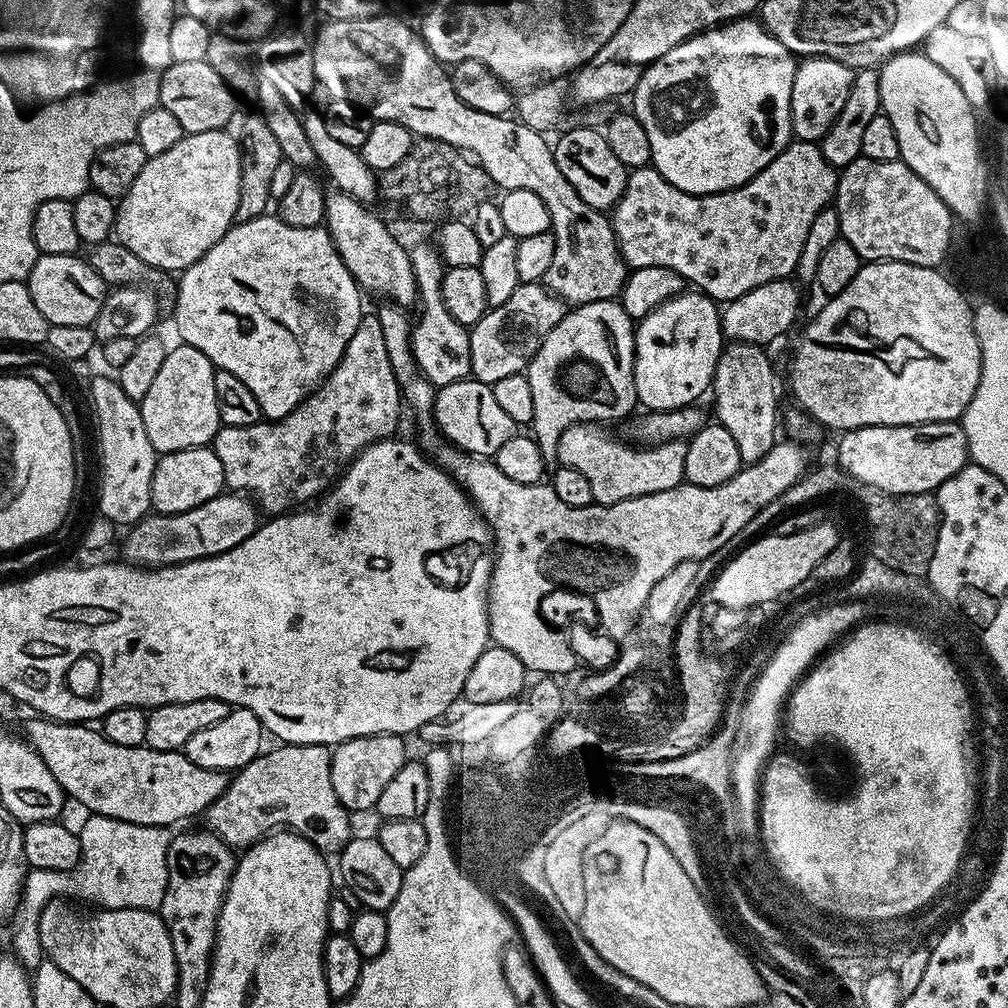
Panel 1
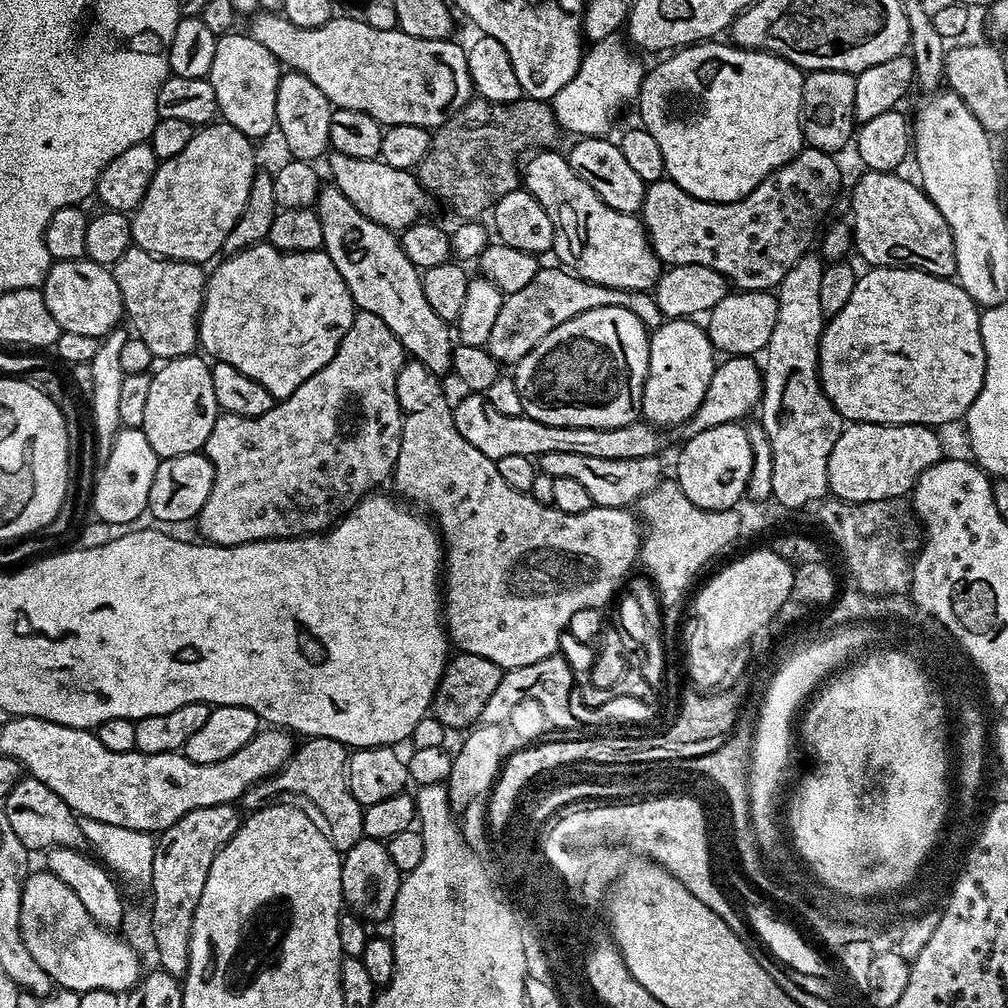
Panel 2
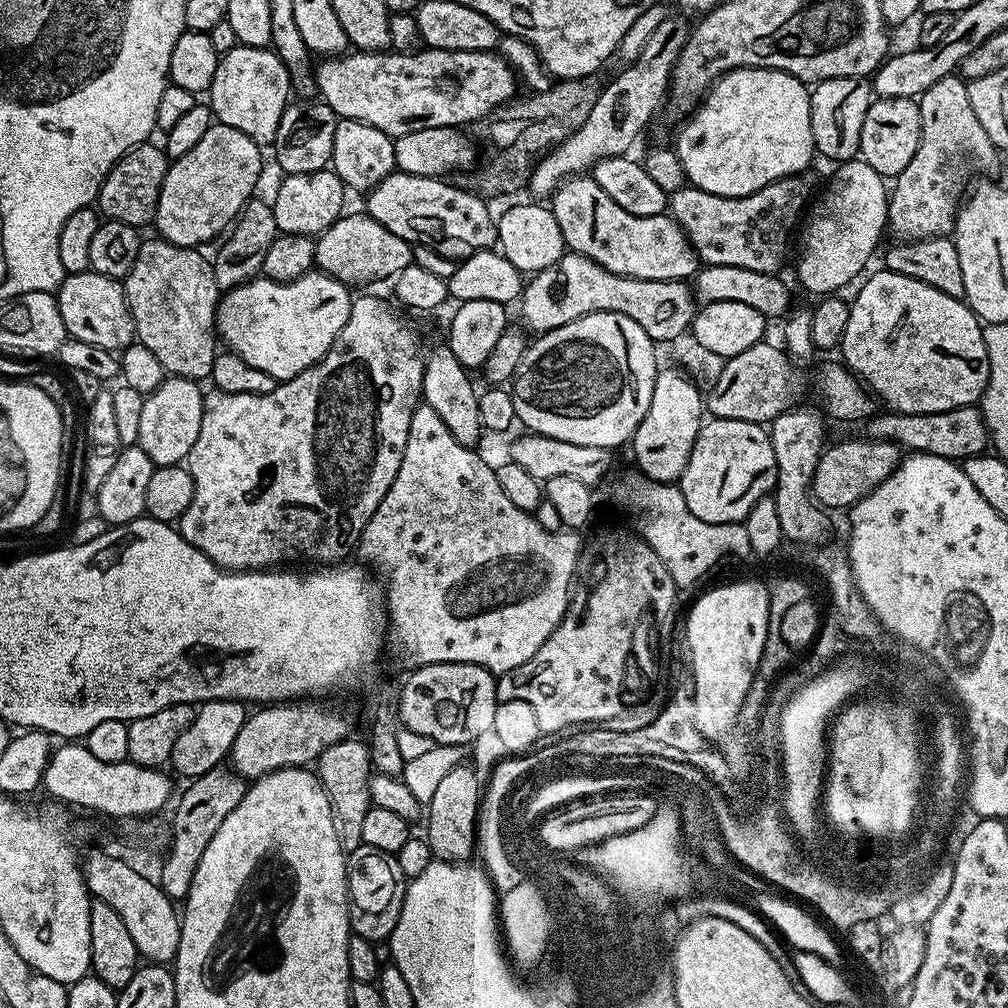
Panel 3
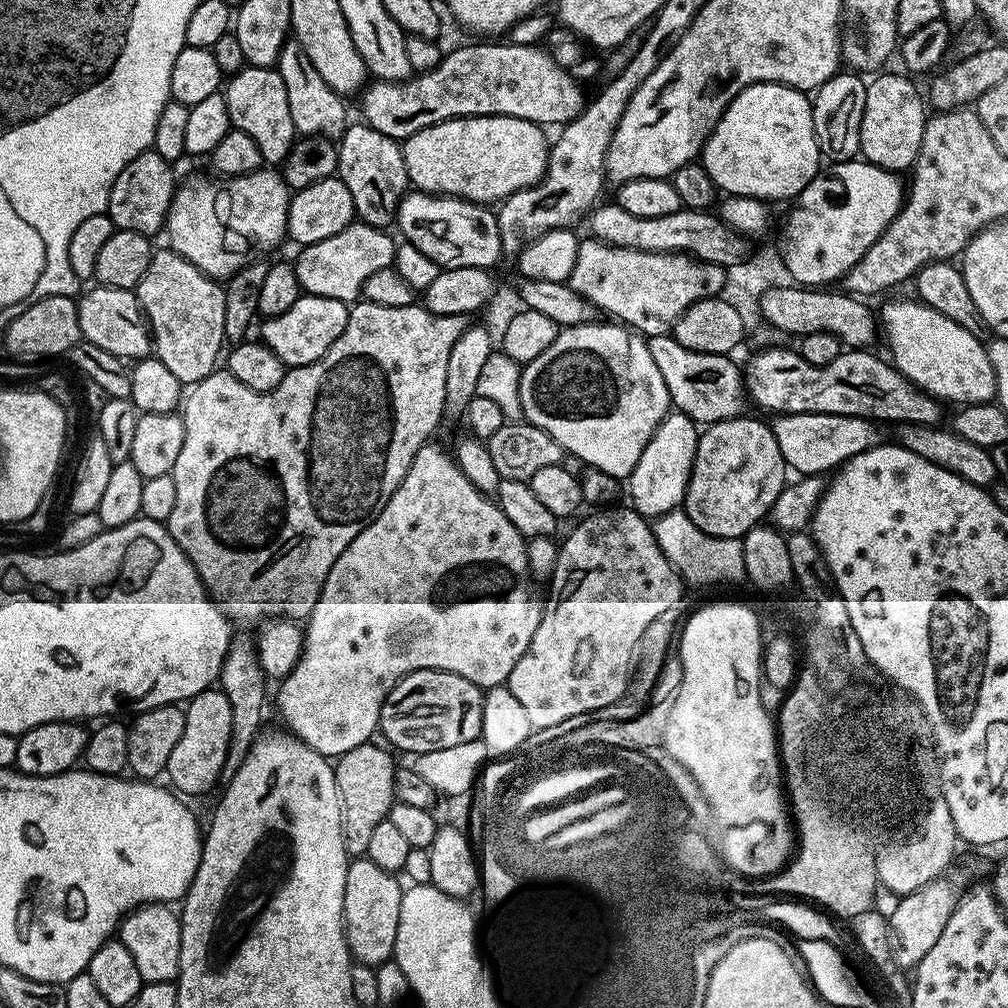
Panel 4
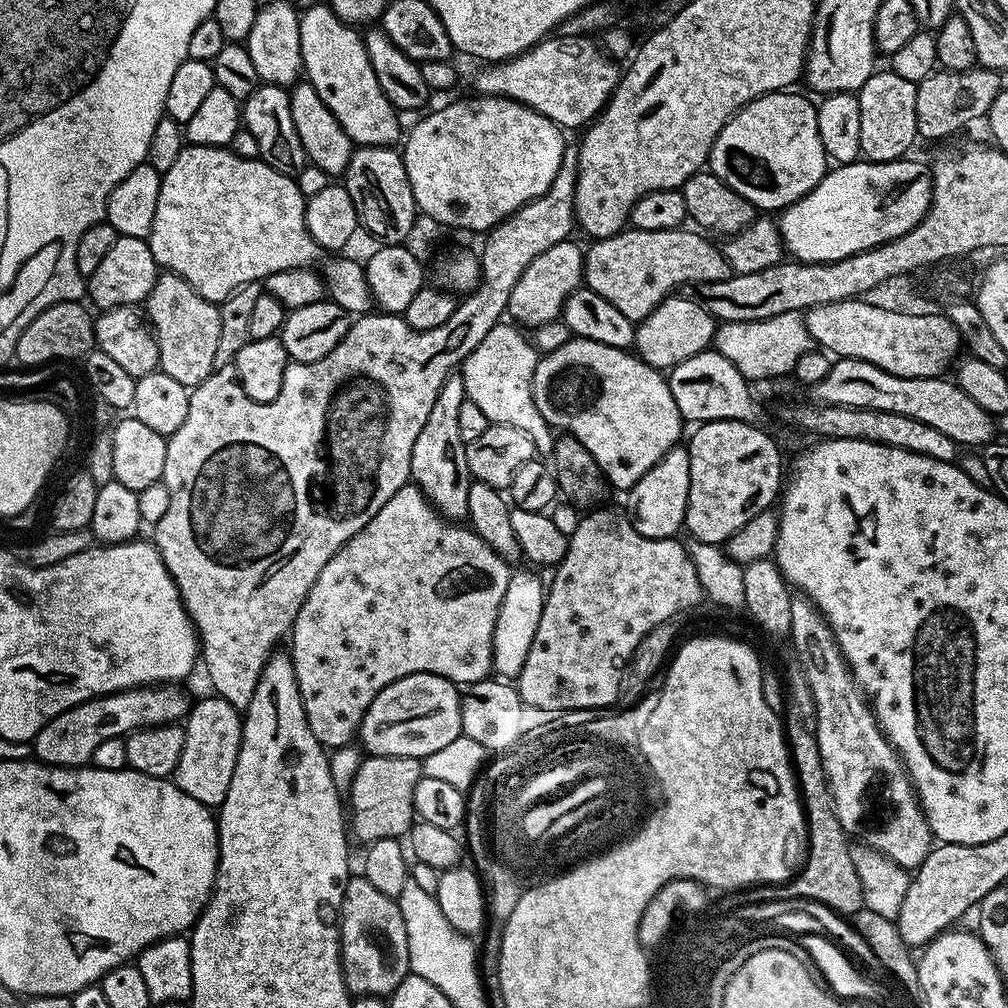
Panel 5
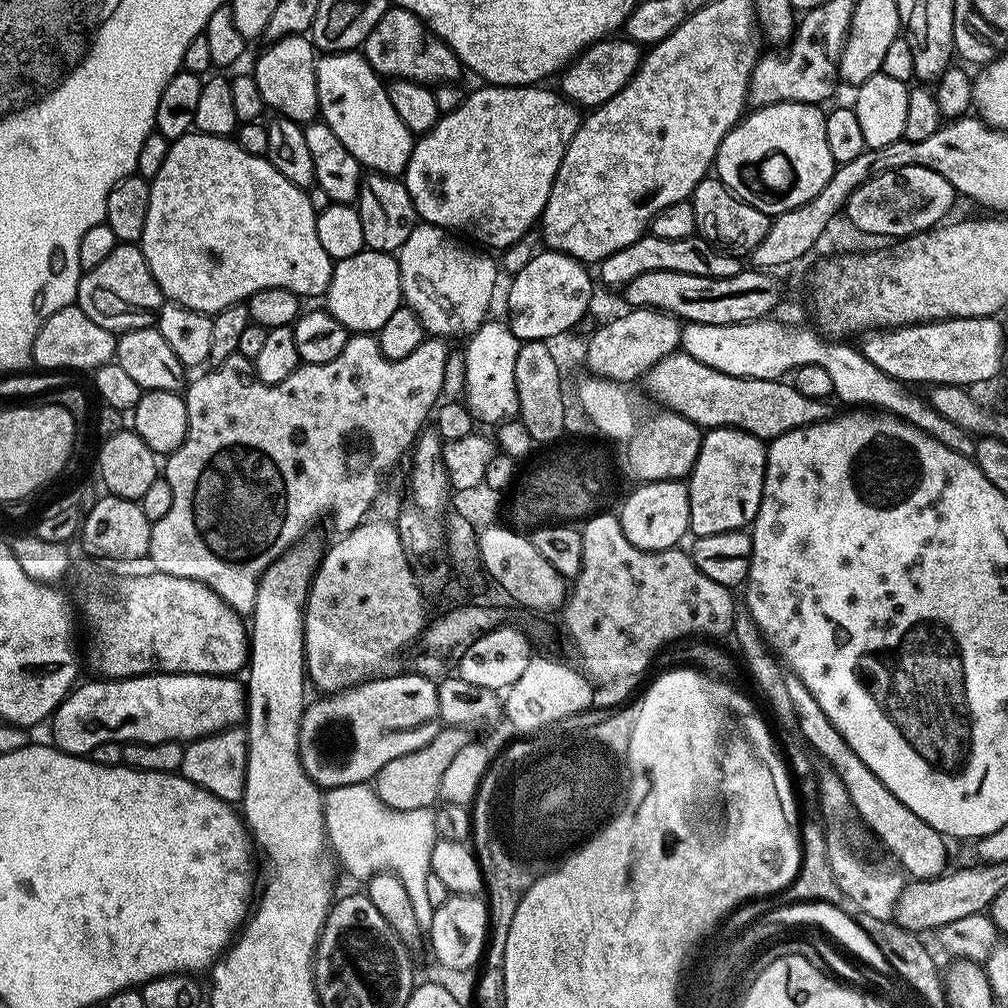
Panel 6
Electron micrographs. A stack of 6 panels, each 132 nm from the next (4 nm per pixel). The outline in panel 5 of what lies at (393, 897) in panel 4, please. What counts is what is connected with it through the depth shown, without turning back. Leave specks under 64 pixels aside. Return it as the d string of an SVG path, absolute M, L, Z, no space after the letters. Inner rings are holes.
M356 874L349 879L348 885L344 887L344 897L342 898L342 906L340 907L340 964L344 967L344 981L348 987L348 991L353 997L358 996L378 996L381 998L391 997L394 990L398 990L400 983L404 981L410 974L410 942L406 938L406 922L402 918L402 910L399 903L393 897L382 894L382 890L378 890L371 882L362 874Z

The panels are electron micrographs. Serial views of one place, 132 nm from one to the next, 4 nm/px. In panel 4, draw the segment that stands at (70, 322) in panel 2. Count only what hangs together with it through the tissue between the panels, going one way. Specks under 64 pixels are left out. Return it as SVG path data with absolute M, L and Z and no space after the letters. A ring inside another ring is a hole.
M95 287L88 293L85 291L76 306L81 337L87 343L102 346L102 350L110 350L110 354L125 362L149 359L154 352L152 333L136 300L135 291L130 288Z

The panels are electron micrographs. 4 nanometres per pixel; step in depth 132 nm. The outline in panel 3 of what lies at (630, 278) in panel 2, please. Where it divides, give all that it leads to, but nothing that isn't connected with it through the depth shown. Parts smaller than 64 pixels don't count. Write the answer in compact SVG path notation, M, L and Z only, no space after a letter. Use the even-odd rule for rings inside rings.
M581 174L571 177L552 193L550 207L554 218L558 218L558 226L562 230L567 251L577 252L610 270L619 276L626 278L642 278L654 282L666 282L667 280L691 281L698 271L698 257L692 248L686 234L672 219L671 215L639 216L630 214L630 210L622 210L606 190L598 186L598 182L592 180L591 175Z

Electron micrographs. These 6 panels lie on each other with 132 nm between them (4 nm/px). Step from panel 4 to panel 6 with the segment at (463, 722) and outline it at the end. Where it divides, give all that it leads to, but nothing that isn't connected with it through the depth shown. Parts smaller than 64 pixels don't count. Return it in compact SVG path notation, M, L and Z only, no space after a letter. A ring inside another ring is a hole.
M408 670L405 676L384 674L355 688L321 695L305 707L300 719L300 761L321 790L369 783L386 762L402 758L430 742L442 723L437 681Z

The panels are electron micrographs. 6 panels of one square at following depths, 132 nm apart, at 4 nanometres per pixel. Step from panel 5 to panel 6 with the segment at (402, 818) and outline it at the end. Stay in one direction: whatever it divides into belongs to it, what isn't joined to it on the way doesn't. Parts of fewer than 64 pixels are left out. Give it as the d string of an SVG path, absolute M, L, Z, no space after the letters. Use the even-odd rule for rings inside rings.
M441 727L438 735L430 738L426 746L406 754L402 758L394 758L394 762L386 762L382 770L374 777L374 787L378 798L394 810L418 810L432 808L440 796L442 776L451 760L464 746L470 743L470 736L465 729ZM436 800L436 801L435 801Z

